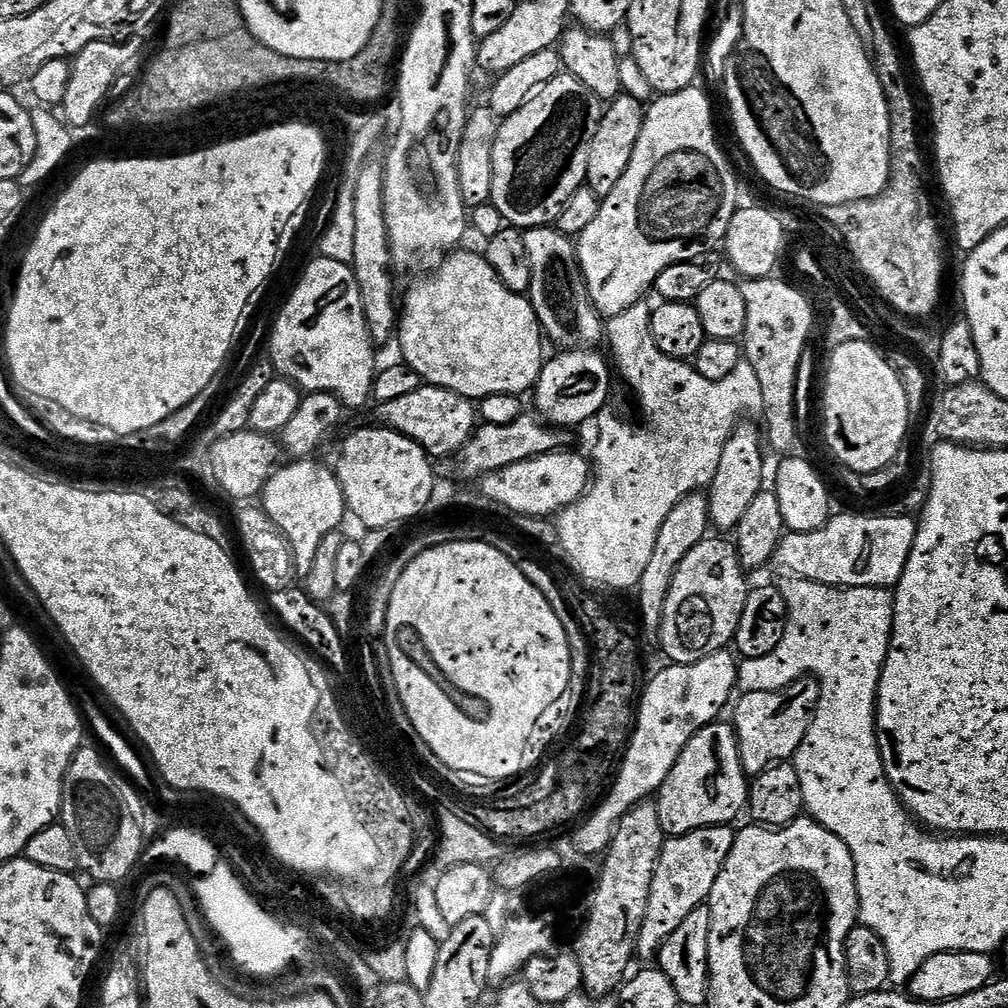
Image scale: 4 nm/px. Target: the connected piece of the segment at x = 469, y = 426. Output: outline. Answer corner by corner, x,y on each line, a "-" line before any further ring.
421,386
413,393
403,395
394,401
386,401
375,405
376,416
385,428
392,428
421,444
429,457
445,456
451,458
461,452
466,442
478,427
478,408
473,401
464,396
454,394
445,388

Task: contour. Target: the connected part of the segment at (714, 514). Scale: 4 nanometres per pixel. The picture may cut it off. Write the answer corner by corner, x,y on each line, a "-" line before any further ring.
749,422
741,423
732,432
732,437
726,442
726,446
722,450
722,462
718,462
718,470
714,474
710,489
708,492
708,501
710,502
710,516
712,518
712,528
718,530
721,528
721,533
732,534
737,531
739,523
745,517
746,510
754,503
754,498
759,496
764,484
764,452
766,453
766,440
754,425

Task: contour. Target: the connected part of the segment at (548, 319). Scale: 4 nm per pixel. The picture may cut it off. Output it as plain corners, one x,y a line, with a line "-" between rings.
545,226
543,228
527,229
524,232
524,241
532,266
530,299
545,337
551,343
553,340
554,343
561,344
559,347
564,350
595,349
599,345
596,343
605,339
606,324
600,315
600,311
592,304
592,296
588,293
588,281
584,278
573,237
562,235
559,227

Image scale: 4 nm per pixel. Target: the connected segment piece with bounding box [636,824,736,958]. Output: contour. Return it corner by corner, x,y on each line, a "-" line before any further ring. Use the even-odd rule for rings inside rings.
719,824
713,828
699,828
681,836
668,836
654,870
654,882
650,886
648,913
638,934
636,956
655,957
660,947
686,922
695,908
701,907
714,890
714,882
736,841
731,827

